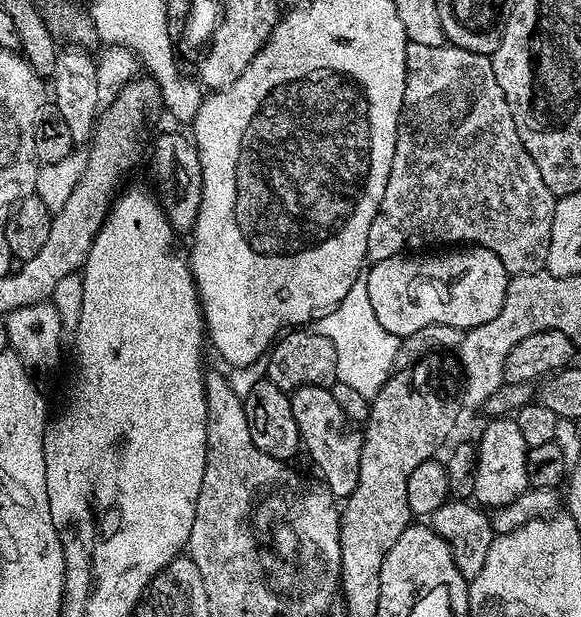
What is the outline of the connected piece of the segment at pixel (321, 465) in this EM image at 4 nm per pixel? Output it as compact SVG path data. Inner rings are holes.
M298 386L290 391L289 397L293 408L293 420L297 420L302 449L305 454L307 450L308 456L315 461L320 474L318 477L327 487L327 491L336 500L346 500L353 488L357 488L363 447L362 433L358 429L347 430L348 418L326 386Z

